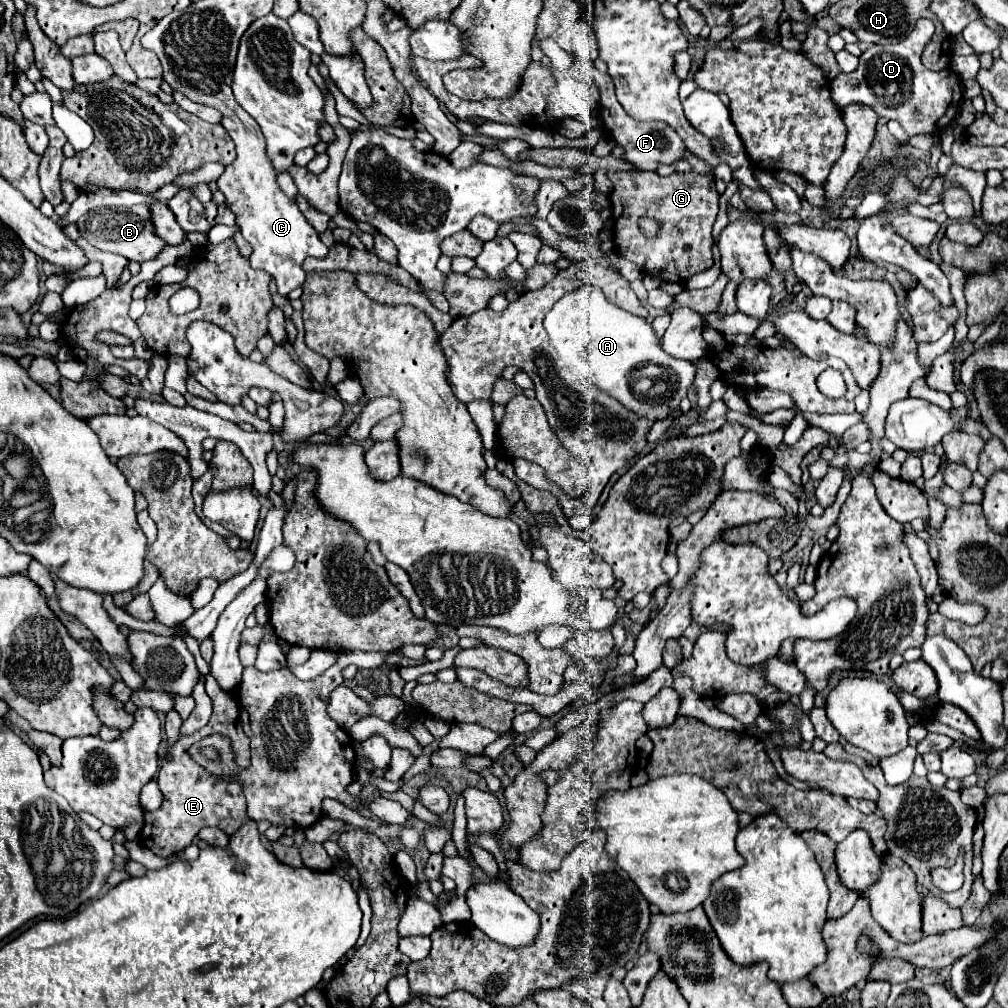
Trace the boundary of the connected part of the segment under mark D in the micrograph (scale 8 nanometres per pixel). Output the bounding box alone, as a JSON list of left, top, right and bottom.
[830,19,962,135]

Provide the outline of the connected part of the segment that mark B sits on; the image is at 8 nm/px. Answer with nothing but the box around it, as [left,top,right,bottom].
[78,203,166,263]

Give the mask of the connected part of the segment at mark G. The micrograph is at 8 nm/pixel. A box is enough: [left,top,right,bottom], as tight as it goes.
[608,171,720,283]

